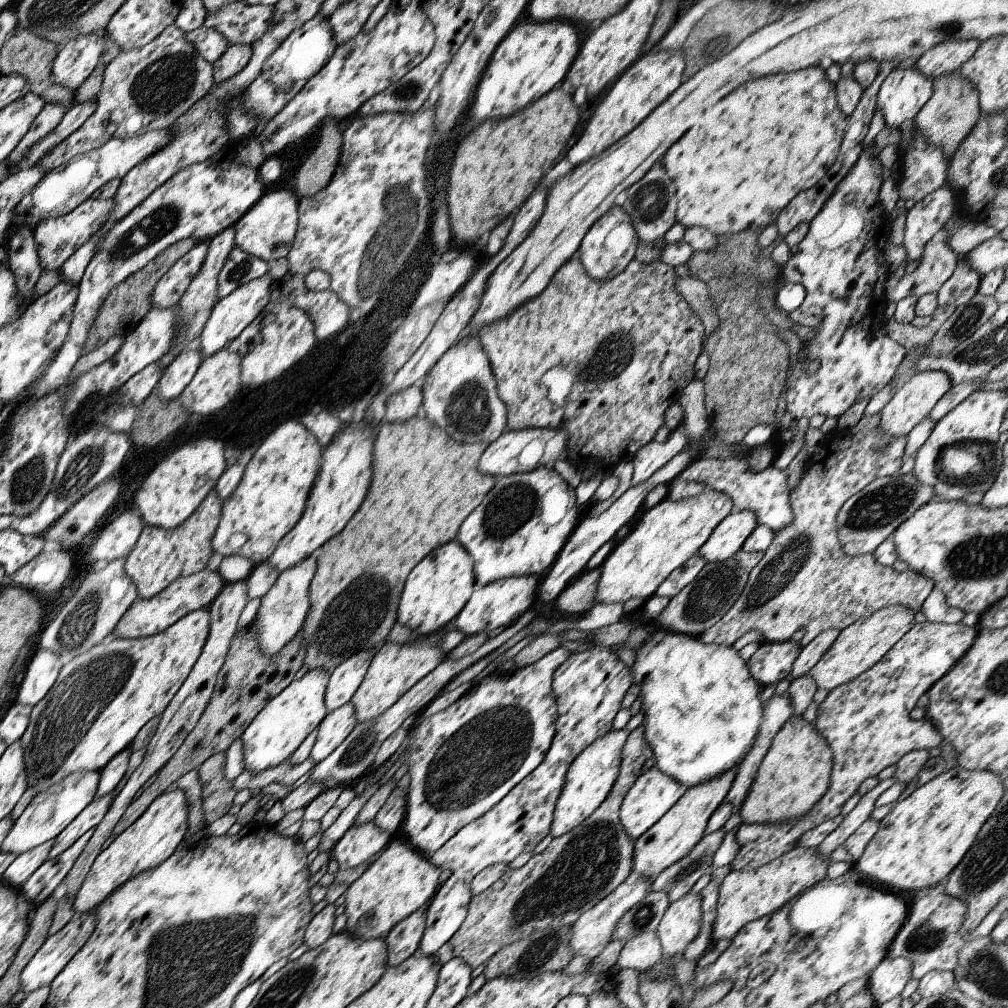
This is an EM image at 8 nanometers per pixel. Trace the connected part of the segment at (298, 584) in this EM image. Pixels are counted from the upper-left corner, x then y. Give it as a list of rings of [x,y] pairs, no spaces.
[[[315,556],[304,558],[304,561],[288,570],[284,570],[279,574],[274,585],[262,598],[262,604],[256,614],[256,619],[253,622],[254,626],[260,630],[258,632],[258,648],[262,654],[266,656],[274,656],[280,654],[280,650],[303,630],[303,624],[310,611],[309,589],[310,582],[316,574],[318,564]]]

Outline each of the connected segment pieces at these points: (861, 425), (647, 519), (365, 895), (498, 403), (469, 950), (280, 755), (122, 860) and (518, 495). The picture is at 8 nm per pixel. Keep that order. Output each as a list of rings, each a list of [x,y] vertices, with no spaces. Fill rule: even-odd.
[[[880,413],[863,416],[862,420],[849,430],[837,429],[837,432],[841,433],[868,432],[868,434],[854,440],[854,444],[846,448],[844,452],[832,454],[826,460],[826,474],[820,484],[806,484],[806,476],[804,476],[799,486],[789,492],[790,505],[794,514],[793,524],[784,531],[778,530],[774,533],[772,544],[764,552],[762,560],[750,572],[746,587],[738,596],[738,600],[734,602],[734,606],[722,616],[721,620],[697,637],[700,642],[732,647],[740,637],[751,630],[762,632],[764,642],[767,643],[788,642],[792,640],[792,635],[796,631],[804,629],[804,636],[797,642],[801,648],[804,648],[820,632],[828,629],[842,631],[854,622],[872,616],[874,612],[882,608],[906,606],[908,610],[912,610],[912,614],[921,611],[923,603],[935,587],[935,583],[930,578],[910,569],[906,572],[896,572],[892,567],[879,565],[872,553],[856,554],[855,557],[846,556],[838,542],[836,516],[844,502],[861,492],[874,480],[898,474],[903,465],[902,456],[904,456],[907,436],[892,438],[890,434],[878,430],[878,424],[880,424]]]
[[[706,487],[694,498],[678,502],[665,499],[649,509],[601,565],[594,604],[624,604],[632,597],[650,599],[676,568],[698,554],[716,526],[731,514],[732,508],[732,498],[728,494]]]
[[[400,833],[388,842],[386,850],[344,892],[347,926],[351,936],[364,940],[385,939],[400,922],[416,910],[426,907],[440,890],[442,869],[434,866],[408,844]]]
[[[477,336],[452,346],[422,380],[421,414],[444,430],[454,442],[495,442],[506,430],[507,408],[498,397],[492,368]]]
[[[643,723],[631,729],[621,758],[614,787],[589,818],[568,834],[554,838],[544,852],[532,856],[522,868],[506,869],[498,882],[471,898],[464,923],[449,941],[454,957],[462,958],[471,971],[490,961],[504,946],[534,932],[553,926],[573,926],[631,874],[635,842],[622,827],[619,809],[636,780],[655,767],[654,752],[644,737]]]
[[[318,668],[316,670],[309,670],[300,678],[294,680],[285,690],[272,698],[267,706],[254,718],[254,721],[244,730],[242,734],[243,742],[243,761],[245,763],[244,771],[251,771],[252,773],[262,772],[268,768],[276,768],[280,766],[284,760],[289,760],[298,750],[298,746],[308,739],[313,731],[316,731],[320,722],[329,714],[325,706],[325,691],[330,679],[331,672]]]
[[[178,788],[174,792],[160,794],[134,824],[124,830],[118,838],[114,838],[114,842],[98,854],[73,902],[76,915],[94,912],[96,906],[104,902],[104,898],[108,898],[114,890],[124,886],[124,882],[160,866],[170,858],[183,842],[184,834],[188,830],[188,812],[190,808],[184,790]]]
[[[548,466],[536,468],[531,472],[497,478],[494,488],[486,494],[482,503],[472,510],[471,514],[468,514],[458,530],[456,542],[460,546],[464,546],[464,550],[467,550],[474,558],[474,576],[477,588],[483,588],[496,580],[504,580],[504,578],[512,578],[512,576],[543,577],[552,567],[570,534],[579,525],[576,520],[576,512],[570,512],[570,516],[566,520],[562,520],[554,526],[544,524],[540,518],[542,496],[553,486],[558,486],[560,480],[562,480],[562,476],[559,472]]]

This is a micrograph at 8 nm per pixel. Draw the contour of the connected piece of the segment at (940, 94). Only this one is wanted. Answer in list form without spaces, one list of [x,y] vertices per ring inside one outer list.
[[[958,71],[944,74],[933,80],[934,90],[932,97],[914,119],[915,128],[922,132],[928,144],[940,147],[944,152],[948,164],[956,154],[960,142],[972,132],[976,122],[983,115],[979,106],[979,94],[976,86],[970,80],[964,80]]]

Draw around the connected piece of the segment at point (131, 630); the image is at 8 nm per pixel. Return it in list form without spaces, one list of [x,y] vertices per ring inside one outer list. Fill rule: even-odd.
[[[204,569],[197,574],[174,580],[168,588],[164,588],[156,597],[150,600],[136,600],[134,604],[128,608],[128,611],[120,622],[116,624],[113,634],[116,638],[139,638],[148,637],[159,634],[167,630],[172,624],[180,621],[180,618],[186,616],[190,612],[205,608],[208,609],[210,604],[222,592],[225,581],[217,571]]]

